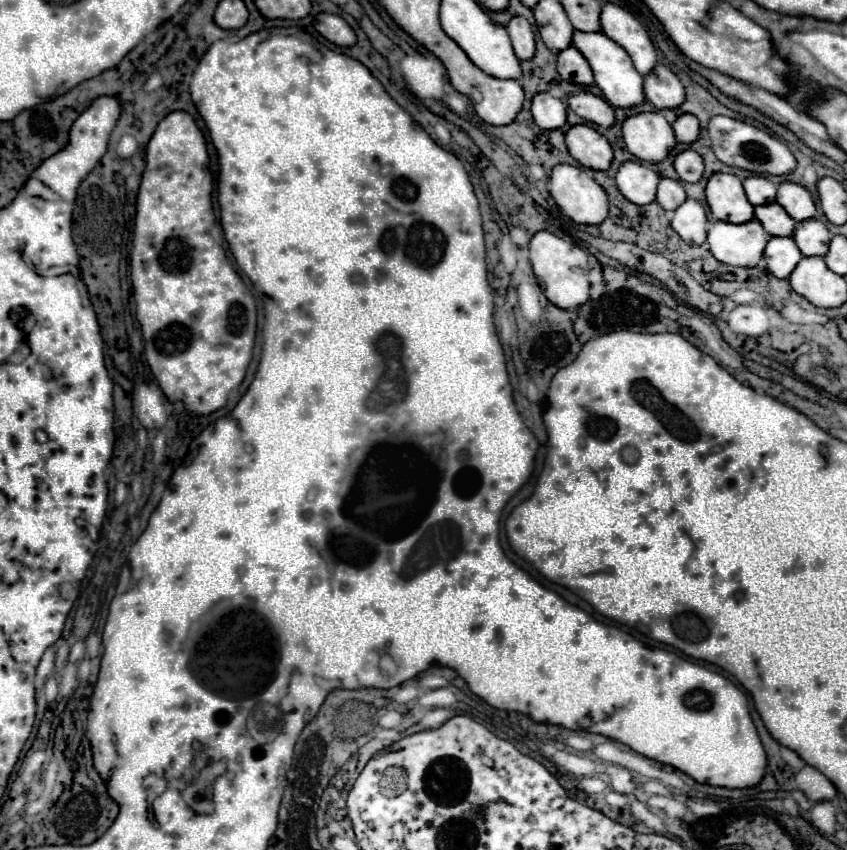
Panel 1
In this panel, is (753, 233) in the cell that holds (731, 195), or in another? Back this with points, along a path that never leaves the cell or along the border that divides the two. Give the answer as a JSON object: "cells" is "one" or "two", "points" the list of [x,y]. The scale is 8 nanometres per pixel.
{"cells":"two","points":[[714,220],[725,221],[726,223],[742,224],[748,223],[748,221],[752,221],[752,219],[755,218]]}

